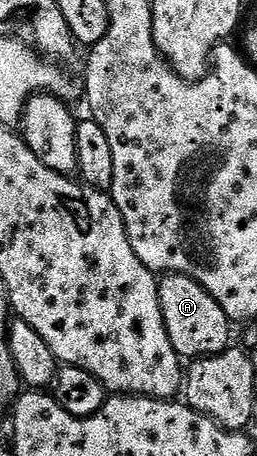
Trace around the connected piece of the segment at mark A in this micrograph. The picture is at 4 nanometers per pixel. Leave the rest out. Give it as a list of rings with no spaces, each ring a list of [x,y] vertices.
[[[165,273],[160,276],[157,292],[167,337],[171,337],[171,345],[182,360],[205,359],[208,355],[218,355],[229,350],[231,321],[227,313],[223,313],[219,301],[215,301],[215,297],[211,297],[211,293],[207,293],[199,281],[186,275]]]

